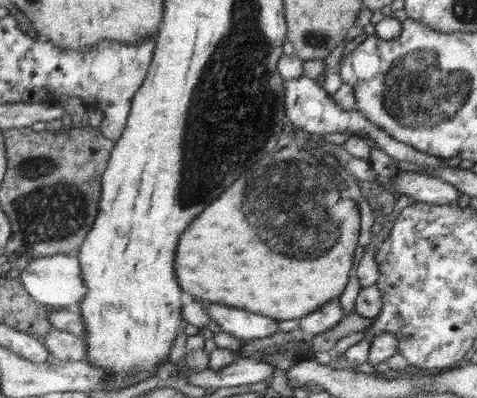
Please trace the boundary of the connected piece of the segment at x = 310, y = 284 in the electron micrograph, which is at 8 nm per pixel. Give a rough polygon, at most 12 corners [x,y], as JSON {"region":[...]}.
{"region":[[296,144],[177,248],[181,288],[276,321],[337,299],[359,230]]}

